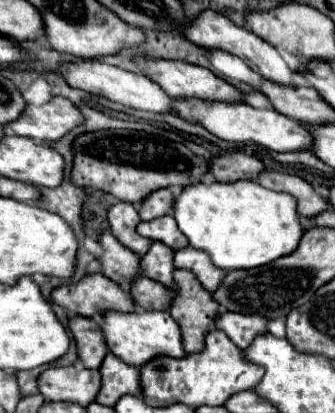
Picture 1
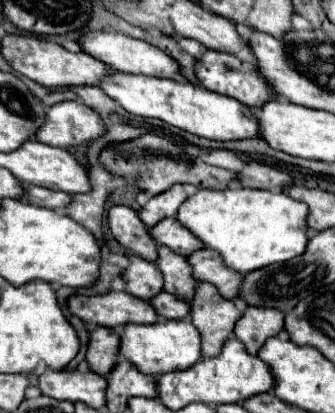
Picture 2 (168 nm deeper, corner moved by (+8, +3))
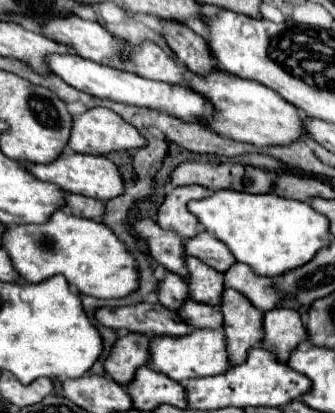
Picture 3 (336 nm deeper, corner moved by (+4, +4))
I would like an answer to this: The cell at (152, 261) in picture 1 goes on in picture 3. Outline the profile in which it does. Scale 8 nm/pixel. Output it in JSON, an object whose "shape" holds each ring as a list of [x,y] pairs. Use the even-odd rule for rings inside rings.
{"shape":[[[192,256],[184,258],[184,264],[188,268],[188,294],[192,300],[218,306],[220,304],[220,292],[224,290],[222,284],[222,274],[216,272],[214,268],[206,266],[202,260],[196,260]]]}

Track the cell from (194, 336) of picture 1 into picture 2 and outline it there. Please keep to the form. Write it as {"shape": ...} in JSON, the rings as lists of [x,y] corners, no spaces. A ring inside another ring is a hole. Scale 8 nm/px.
{"shape":[[[198,281],[190,307],[192,323],[202,335],[202,355],[218,357],[224,341],[234,335],[234,325],[242,317],[240,307],[220,297],[218,289],[204,281]]]}

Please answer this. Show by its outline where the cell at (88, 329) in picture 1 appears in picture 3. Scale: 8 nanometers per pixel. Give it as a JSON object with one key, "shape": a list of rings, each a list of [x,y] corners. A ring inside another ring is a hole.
{"shape":[[[124,334],[112,346],[110,356],[104,360],[104,372],[118,384],[126,386],[136,368],[148,364],[148,336]]]}

